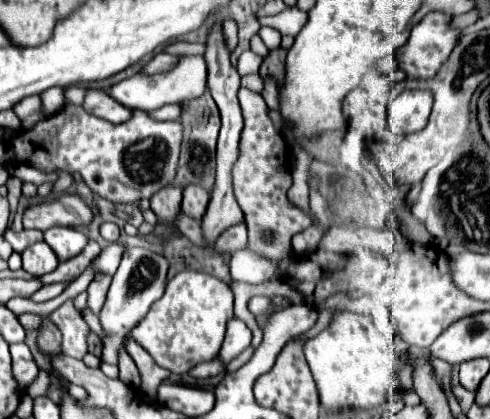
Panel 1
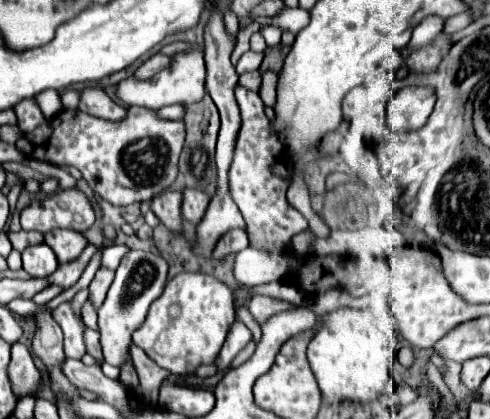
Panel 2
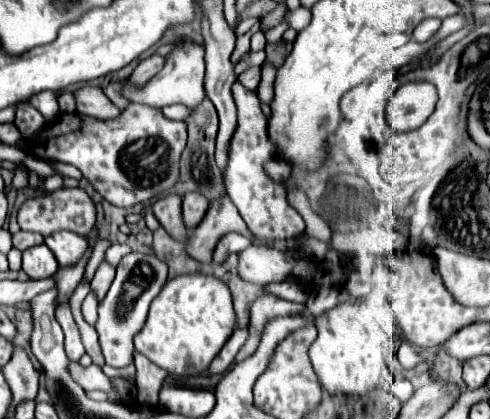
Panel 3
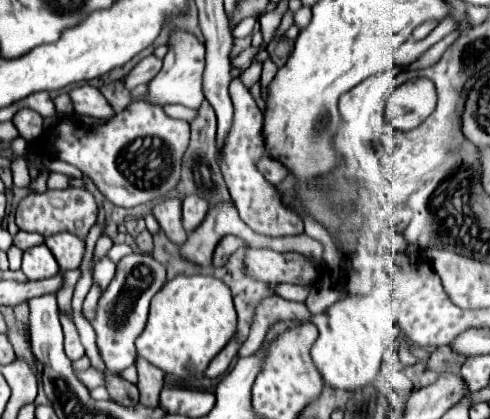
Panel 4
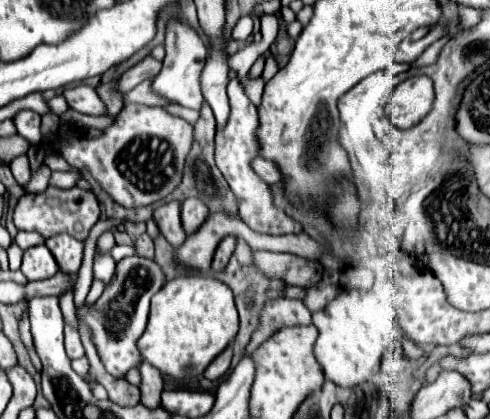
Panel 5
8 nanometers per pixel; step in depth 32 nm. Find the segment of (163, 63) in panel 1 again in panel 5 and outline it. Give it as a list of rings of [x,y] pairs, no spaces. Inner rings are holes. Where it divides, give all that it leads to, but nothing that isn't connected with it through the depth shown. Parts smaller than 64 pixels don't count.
[[[146,56],[142,62],[138,62],[134,68],[130,68],[120,80],[118,80],[118,88],[122,92],[130,92],[134,86],[138,86],[140,82],[148,80],[148,78],[154,78],[160,70],[162,62],[152,58],[152,56]]]

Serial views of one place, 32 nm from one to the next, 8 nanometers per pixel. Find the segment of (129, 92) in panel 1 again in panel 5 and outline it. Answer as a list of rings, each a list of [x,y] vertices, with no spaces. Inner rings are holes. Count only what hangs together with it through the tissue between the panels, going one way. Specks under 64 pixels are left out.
[[[170,22],[164,46],[168,46],[168,58],[164,58],[164,66],[162,66],[160,74],[154,78],[152,90],[160,98],[164,98],[164,100],[182,104],[186,108],[200,110],[200,106],[204,102],[204,96],[200,92],[200,74],[202,74],[204,58],[206,58],[206,46],[204,46],[204,42],[200,40],[200,36],[190,26]]]

